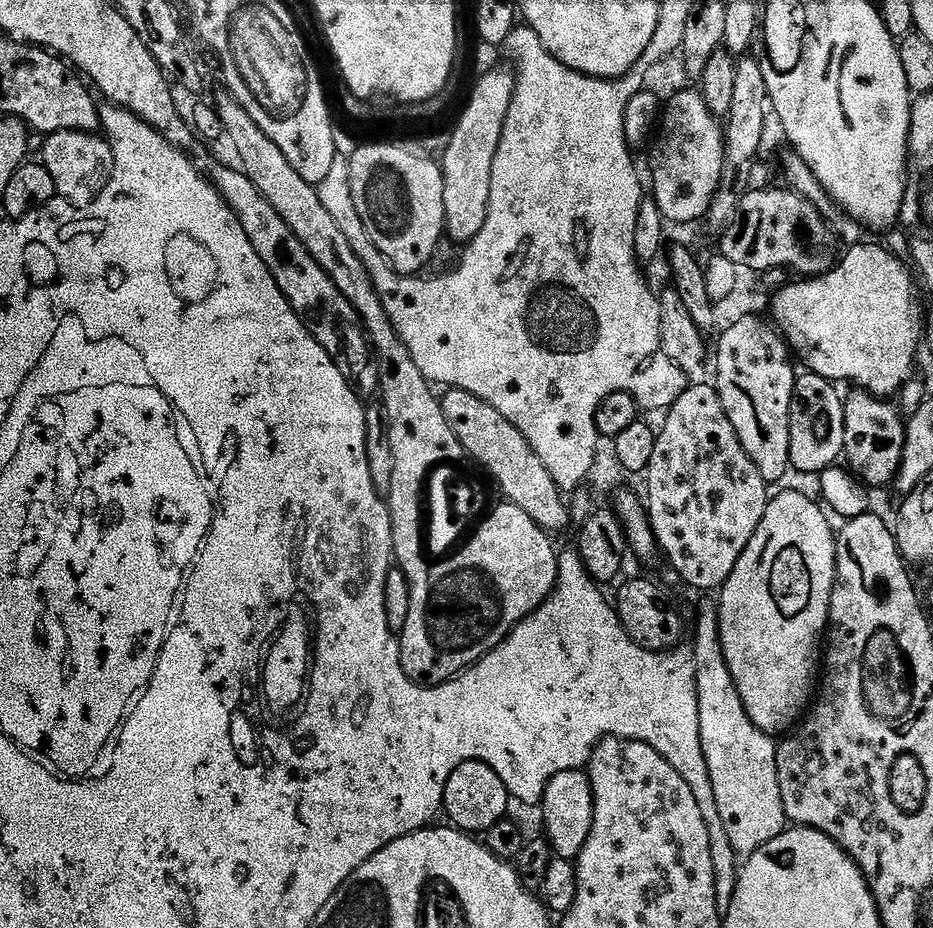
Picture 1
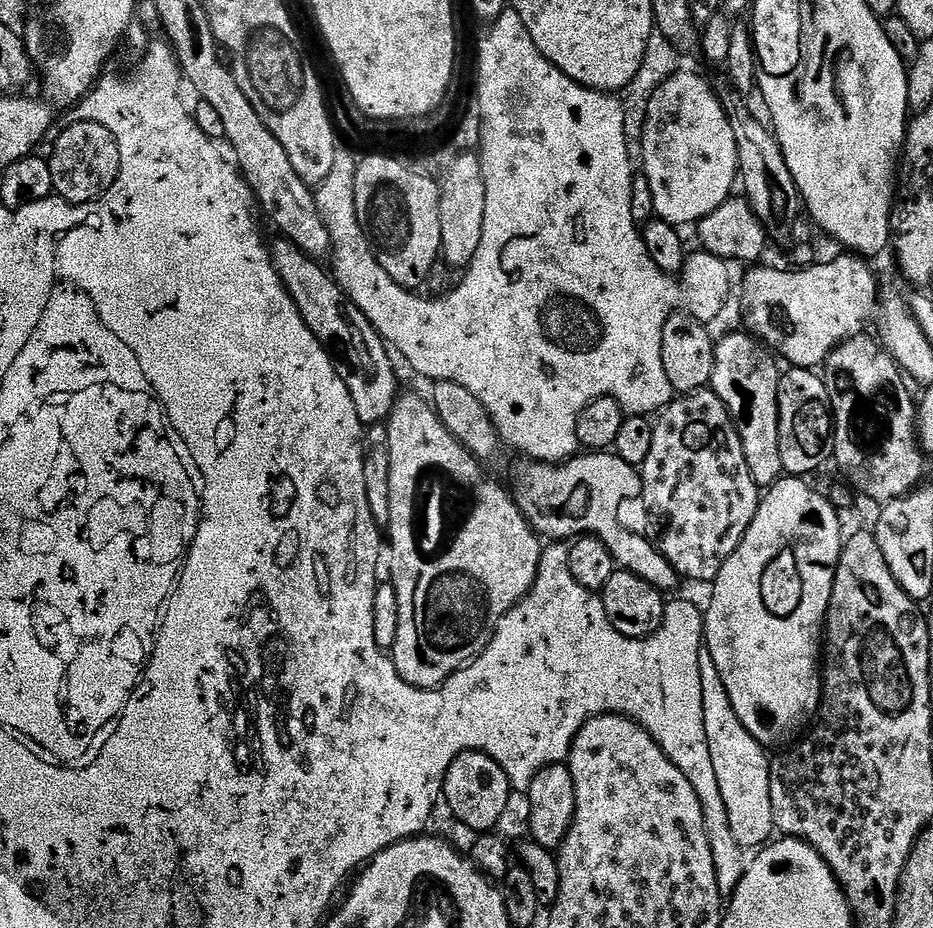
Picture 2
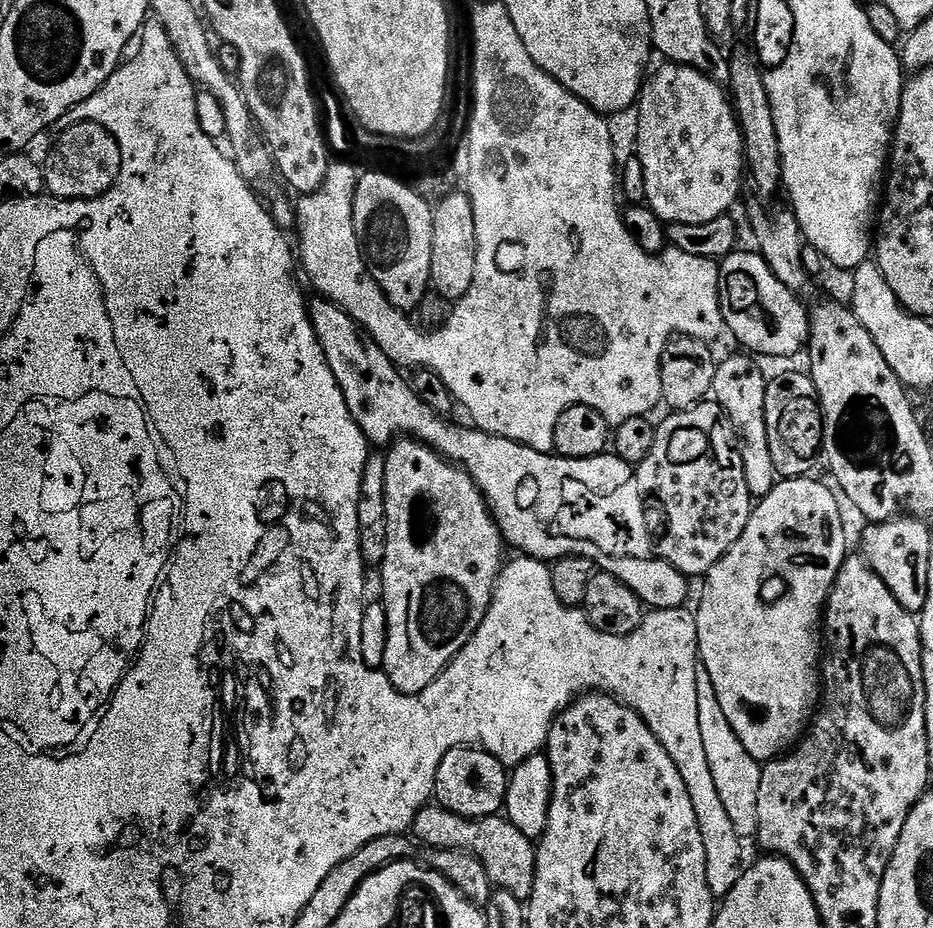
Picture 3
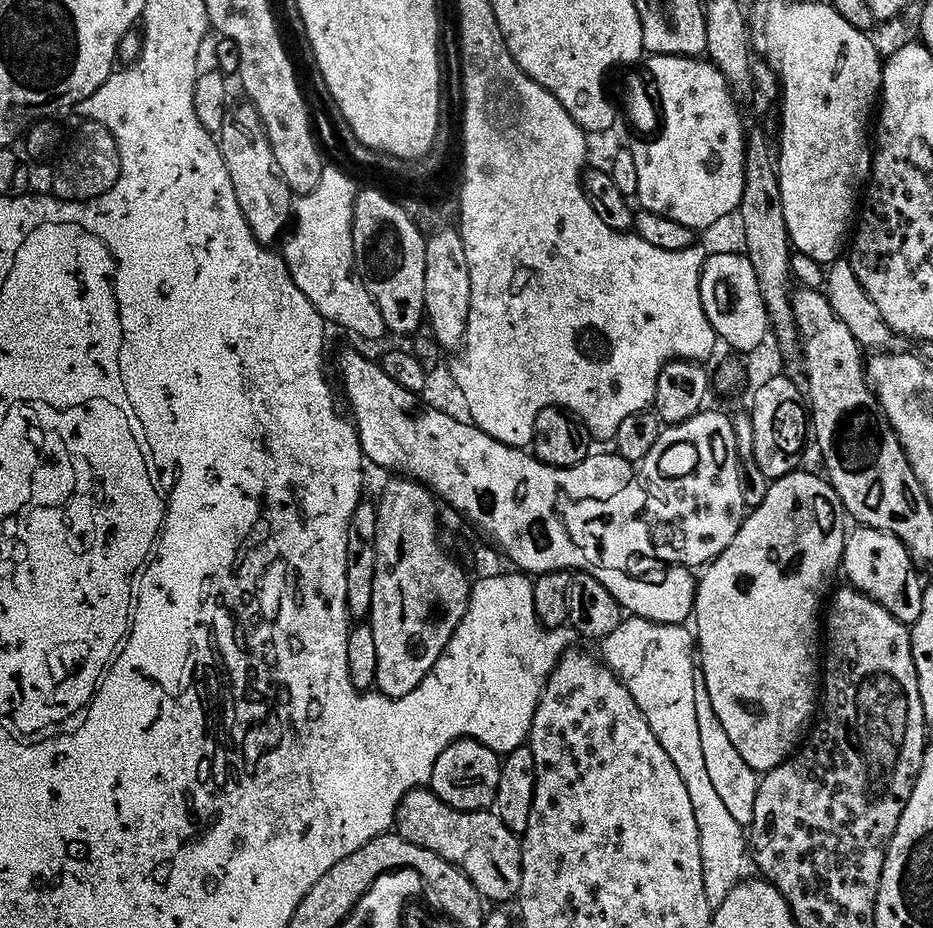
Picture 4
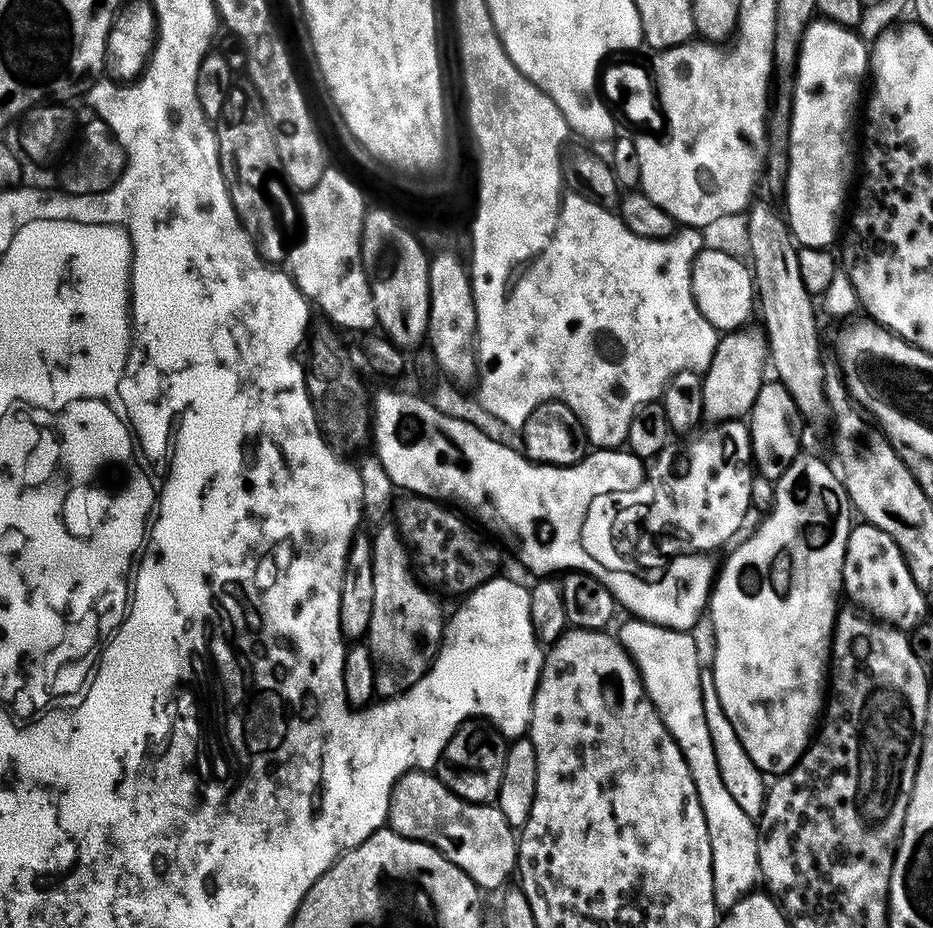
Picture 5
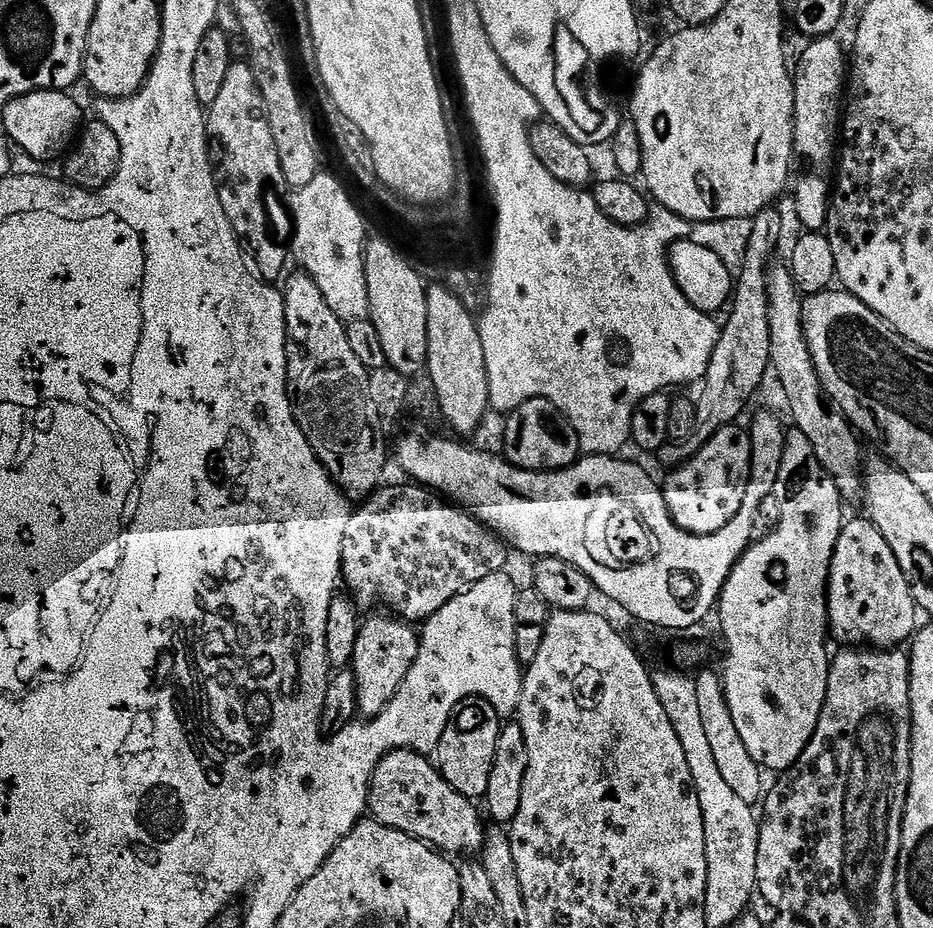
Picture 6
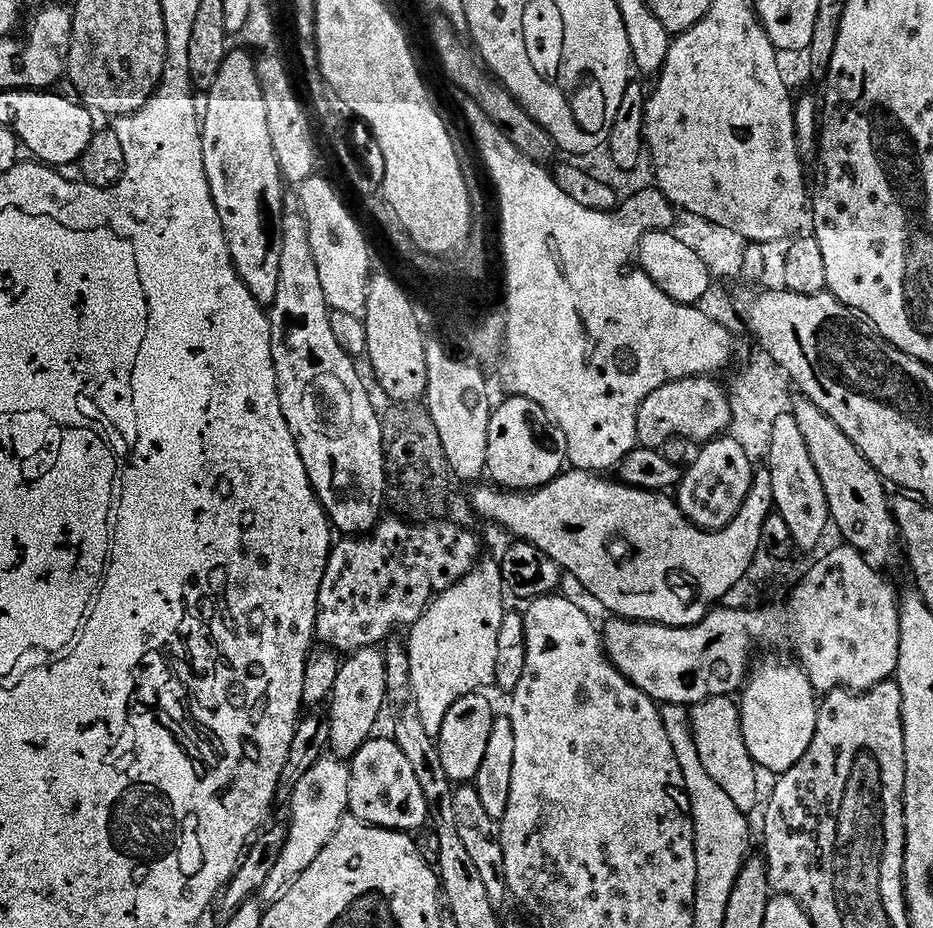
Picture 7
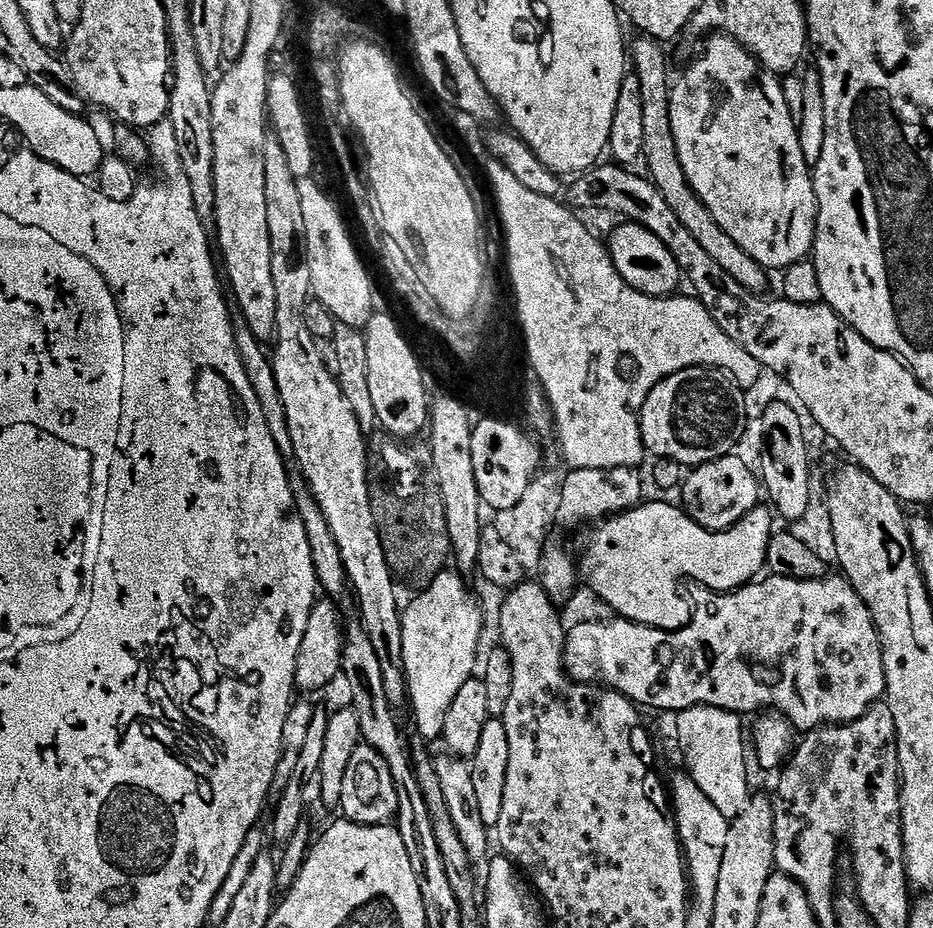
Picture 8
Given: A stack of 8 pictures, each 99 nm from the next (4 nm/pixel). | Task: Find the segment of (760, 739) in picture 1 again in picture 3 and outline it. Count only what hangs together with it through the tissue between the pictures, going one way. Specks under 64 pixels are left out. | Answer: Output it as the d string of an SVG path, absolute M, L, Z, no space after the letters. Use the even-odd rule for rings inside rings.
M703 670L698 674L698 726L702 726L702 746L706 746L706 758L710 761L710 774L714 774L714 786L718 786L718 798L722 798L726 814L730 814L734 830L742 838L755 837L760 831L758 786L762 764L748 753L738 734L734 734L718 704L714 682L710 682L710 674Z

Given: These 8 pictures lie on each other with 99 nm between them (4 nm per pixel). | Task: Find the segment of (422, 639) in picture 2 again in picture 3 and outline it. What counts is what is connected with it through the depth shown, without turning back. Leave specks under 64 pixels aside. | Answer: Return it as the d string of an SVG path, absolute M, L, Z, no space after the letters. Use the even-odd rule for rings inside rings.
M401 438L387 449L384 456L386 462L386 499L389 501L388 512L388 535L384 541L384 608L388 611L388 641L384 644L384 664L383 671L387 672L390 682L395 685L400 692L405 692L408 696L416 696L422 690L426 690L433 682L442 675L448 668L448 663L456 659L456 655L472 641L478 626L486 618L486 614L492 605L492 592L496 589L496 580L500 577L501 569L506 564L504 558L504 548L506 541L504 533L500 531L492 510L488 506L480 487L474 482L474 478L465 468L461 468L452 463L451 460L444 459L434 448L420 443L415 438Z

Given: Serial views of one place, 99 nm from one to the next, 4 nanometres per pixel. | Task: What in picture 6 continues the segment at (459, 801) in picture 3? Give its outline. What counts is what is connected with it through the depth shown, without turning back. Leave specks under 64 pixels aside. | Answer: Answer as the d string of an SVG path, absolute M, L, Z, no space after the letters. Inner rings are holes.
M476 702L461 707L448 721L440 745L435 750L434 760L440 775L455 792L470 801L480 802L487 797L490 770L494 770L501 727L501 717L497 716L489 704Z

